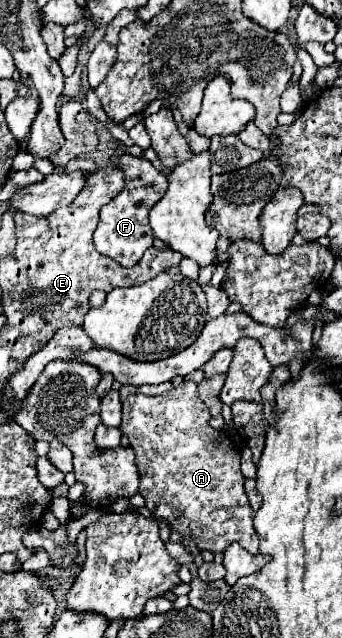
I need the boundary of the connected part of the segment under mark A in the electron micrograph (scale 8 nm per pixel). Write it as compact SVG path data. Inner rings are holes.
M183 382L181 386L159 396L131 394L125 398L119 430L129 438L135 452L135 464L139 468L139 494L145 498L145 506L157 520L167 522L171 530L183 536L193 536L199 552L225 552L233 542L239 542L247 552L259 554L259 536L253 528L253 510L249 506L243 488L245 478L239 468L241 450L225 430L211 428L209 420L211 414L199 400L195 382Z

